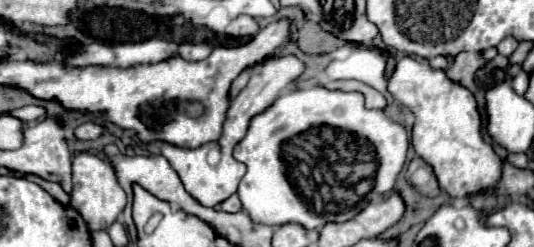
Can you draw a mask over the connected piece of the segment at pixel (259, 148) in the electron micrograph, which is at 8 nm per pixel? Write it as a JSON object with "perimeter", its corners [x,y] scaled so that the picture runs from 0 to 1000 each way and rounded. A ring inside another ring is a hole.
{"perimeter":[[[607,352],[554,360],[532,377],[498,449],[468,482],[461,555],[438,595],[438,644],[461,668],[461,709],[453,717],[442,781],[449,798],[453,854],[464,862],[476,903],[509,919],[558,903],[573,927],[603,927],[610,903],[659,887],[693,822],[697,798],[730,781],[760,660],[760,611],[764,547],[757,514],[727,482],[719,449],[685,441],[678,377],[618,368]],[[599,506],[618,506],[663,547],[663,571],[648,579],[644,628],[633,628],[633,660],[607,652],[603,668],[584,676],[584,709],[532,668],[524,636],[528,579]],[[625,668],[629,700],[648,700],[644,741],[625,725]]]}

